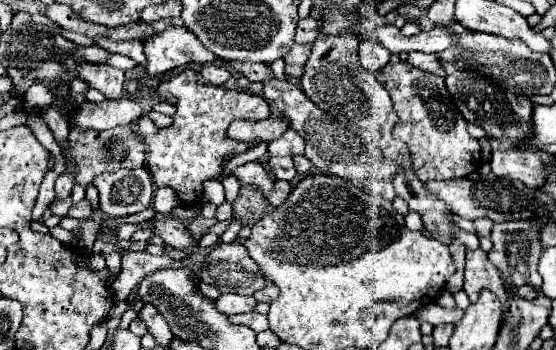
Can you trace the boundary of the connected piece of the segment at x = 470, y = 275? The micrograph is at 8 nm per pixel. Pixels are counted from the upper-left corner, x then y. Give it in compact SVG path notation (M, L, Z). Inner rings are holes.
M477 248L477 250L467 250L467 256L465 256L465 286L463 290L467 292L469 300L475 302L475 298L479 296L479 290L491 290L495 292L501 302L503 302L503 308L507 312L507 294L505 294L505 288L503 288L503 282L499 278L499 272L495 270L495 266L489 262L487 258L487 252Z

